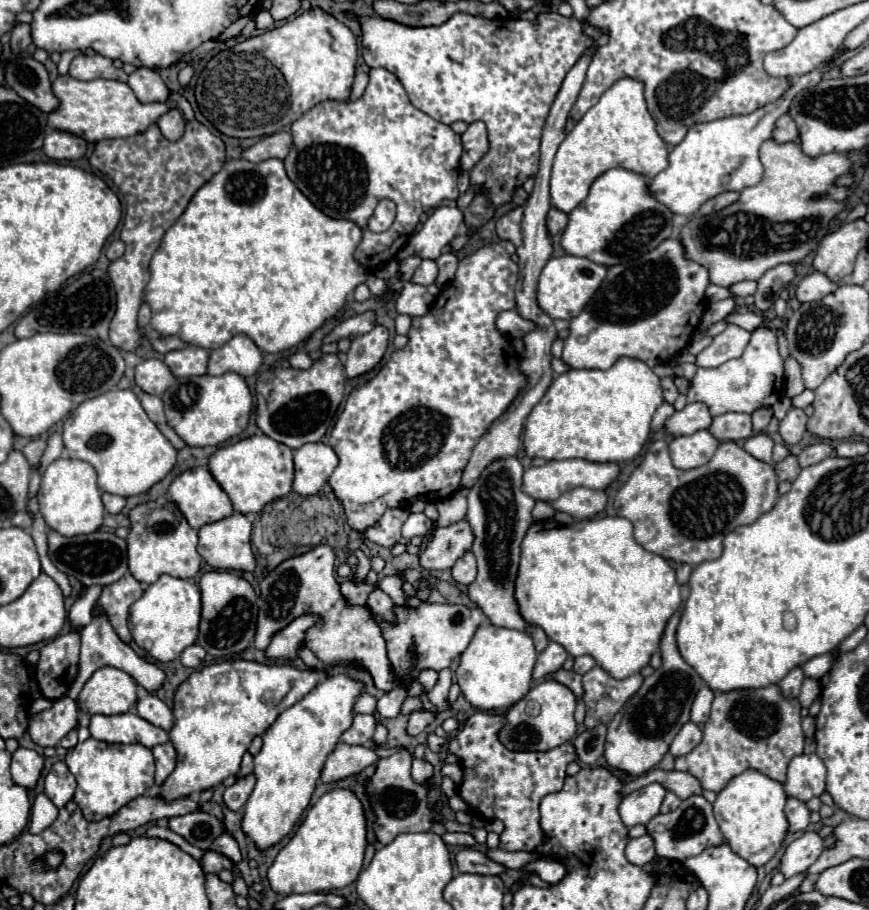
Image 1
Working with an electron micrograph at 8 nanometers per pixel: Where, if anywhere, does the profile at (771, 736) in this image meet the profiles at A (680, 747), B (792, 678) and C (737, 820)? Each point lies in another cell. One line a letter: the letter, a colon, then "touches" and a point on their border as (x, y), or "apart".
A: touches (695, 746)
B: touches (784, 695)
C: touches (752, 769)

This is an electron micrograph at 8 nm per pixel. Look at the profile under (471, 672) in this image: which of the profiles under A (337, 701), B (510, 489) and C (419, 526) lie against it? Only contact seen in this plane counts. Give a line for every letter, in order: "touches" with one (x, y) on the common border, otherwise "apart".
A: apart
B: touches (519, 631)
C: apart

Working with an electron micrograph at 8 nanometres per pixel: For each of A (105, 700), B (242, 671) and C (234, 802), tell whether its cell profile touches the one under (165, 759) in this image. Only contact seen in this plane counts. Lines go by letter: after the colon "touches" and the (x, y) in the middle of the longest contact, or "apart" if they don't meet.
A: apart
B: touches (175, 764)
C: apart

